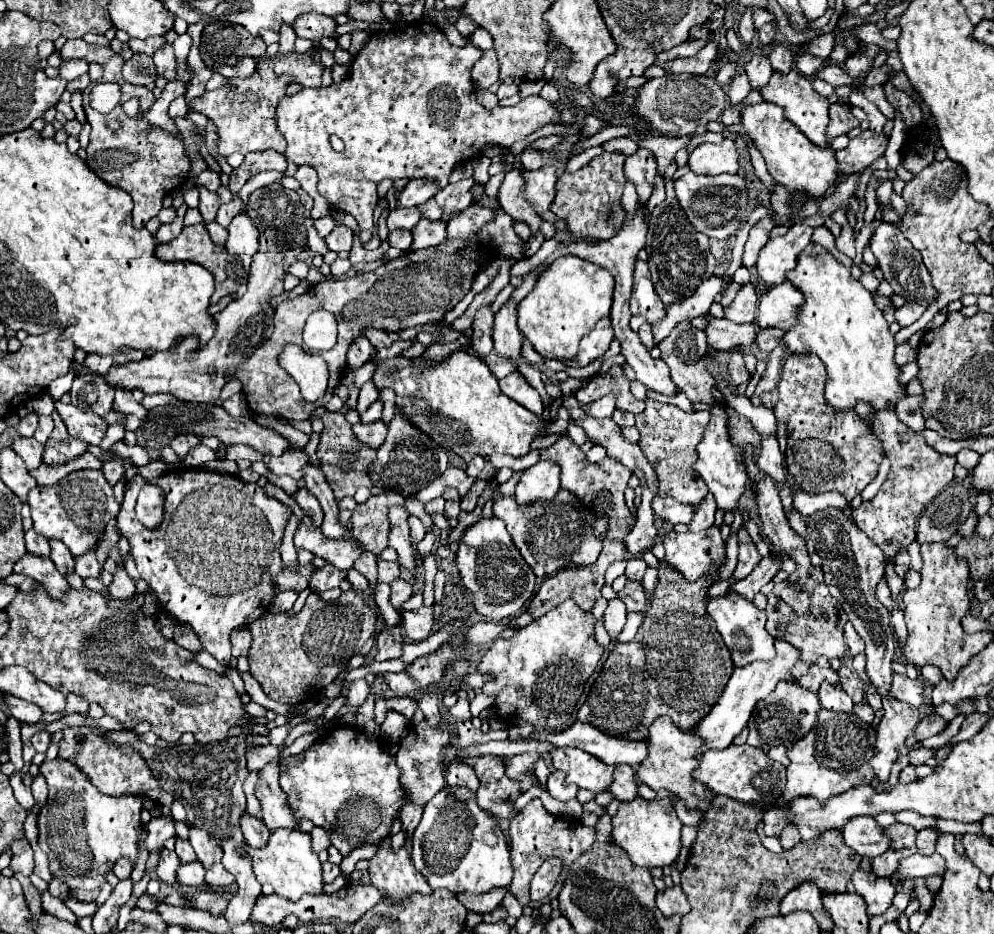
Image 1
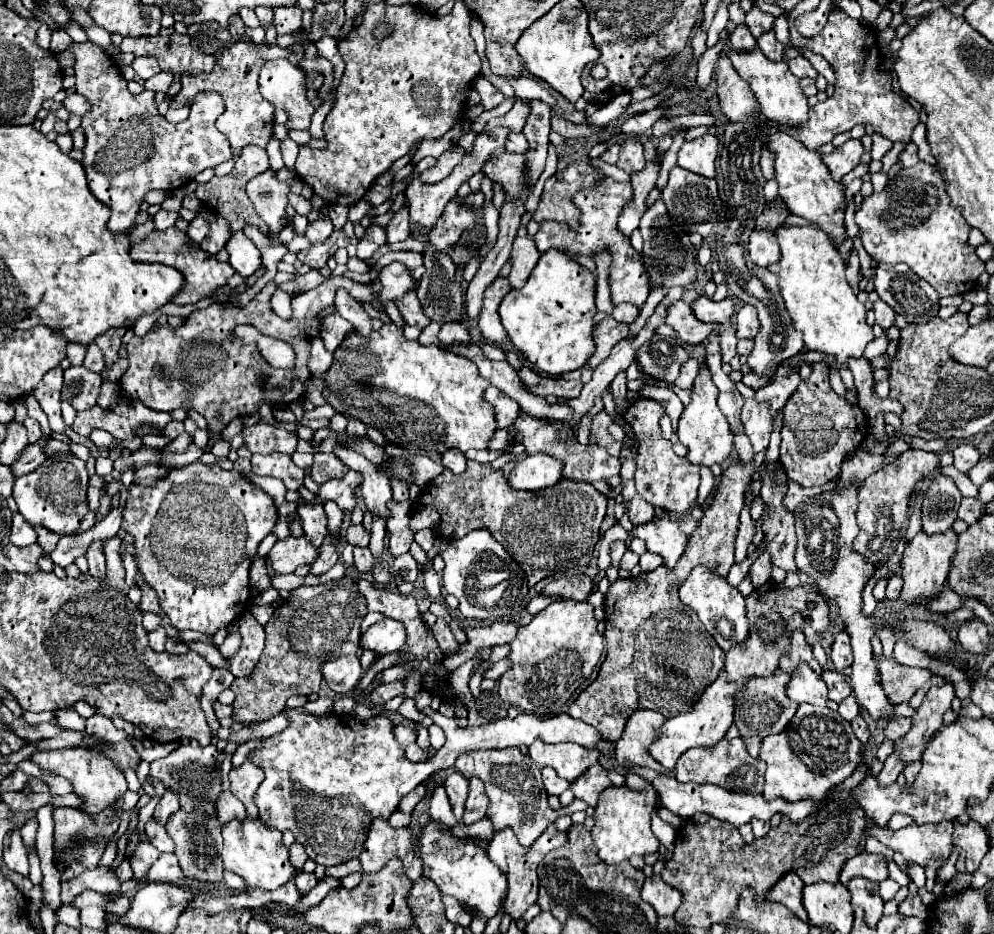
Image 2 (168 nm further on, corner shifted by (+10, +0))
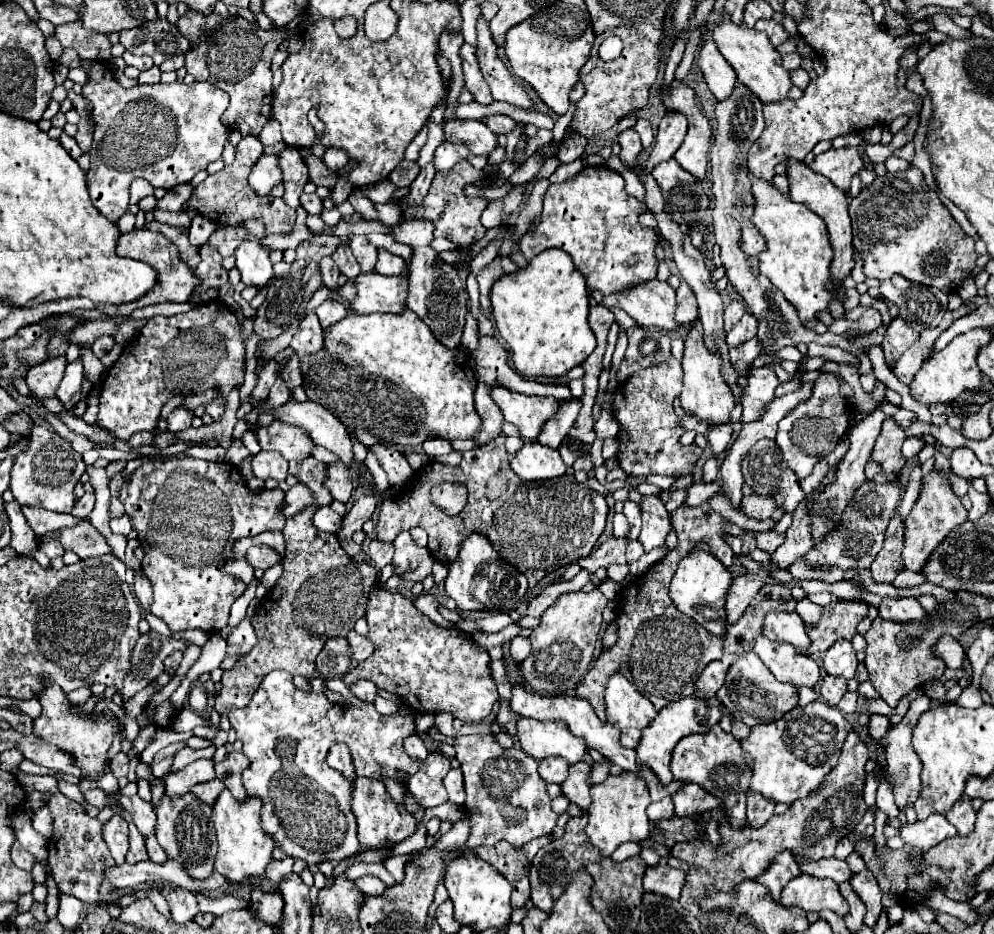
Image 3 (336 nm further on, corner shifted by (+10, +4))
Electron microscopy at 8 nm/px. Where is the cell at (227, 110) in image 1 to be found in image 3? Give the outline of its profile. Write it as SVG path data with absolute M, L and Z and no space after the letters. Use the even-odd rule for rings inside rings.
M242 17L228 19L216 29L208 41L192 45L186 53L186 69L196 81L208 81L230 95L230 105L222 115L228 129L238 129L242 135L258 135L270 119L272 107L272 71L270 63L278 45L284 41L280 29L260 29Z

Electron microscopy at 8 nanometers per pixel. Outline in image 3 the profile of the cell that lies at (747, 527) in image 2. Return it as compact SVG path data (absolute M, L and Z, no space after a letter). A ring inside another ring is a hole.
M752 493L742 499L742 509L754 519L768 519L776 511L776 503L774 503L774 497Z

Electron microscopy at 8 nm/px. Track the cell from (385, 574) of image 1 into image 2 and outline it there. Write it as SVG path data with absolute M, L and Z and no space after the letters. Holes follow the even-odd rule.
M356 547L354 549L354 565L360 573L370 573L374 569L374 557L368 547Z

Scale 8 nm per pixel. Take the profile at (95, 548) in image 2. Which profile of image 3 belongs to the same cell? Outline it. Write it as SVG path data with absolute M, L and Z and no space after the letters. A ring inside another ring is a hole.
M82 521L76 527L60 529L58 531L58 541L62 543L64 549L74 551L80 559L100 557L100 555L112 553L104 535L90 521Z

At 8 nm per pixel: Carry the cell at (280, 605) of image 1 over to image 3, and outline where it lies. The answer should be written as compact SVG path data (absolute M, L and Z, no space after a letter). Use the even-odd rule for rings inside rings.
M322 507L314 515L314 527L326 533L338 533L342 529L342 517L334 513L330 507Z

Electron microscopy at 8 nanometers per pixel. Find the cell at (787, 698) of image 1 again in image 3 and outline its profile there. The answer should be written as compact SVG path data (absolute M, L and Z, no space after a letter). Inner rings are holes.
M748 651L732 661L724 685L718 689L716 697L724 707L728 707L734 713L736 719L744 721L750 727L754 727L754 723L770 723L774 719L780 719L798 703L796 687L780 683L774 675L770 675L770 671L766 671L764 663L754 651Z

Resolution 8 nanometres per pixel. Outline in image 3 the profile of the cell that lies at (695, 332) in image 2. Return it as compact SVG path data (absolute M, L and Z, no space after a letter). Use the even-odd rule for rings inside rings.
M650 279L626 291L606 295L602 299L602 305L616 305L624 309L642 327L658 327L672 331L678 327L678 323L674 323L674 295L676 291L668 283L660 279Z

